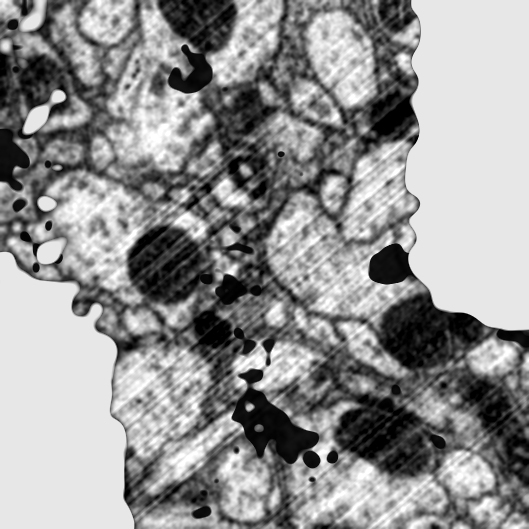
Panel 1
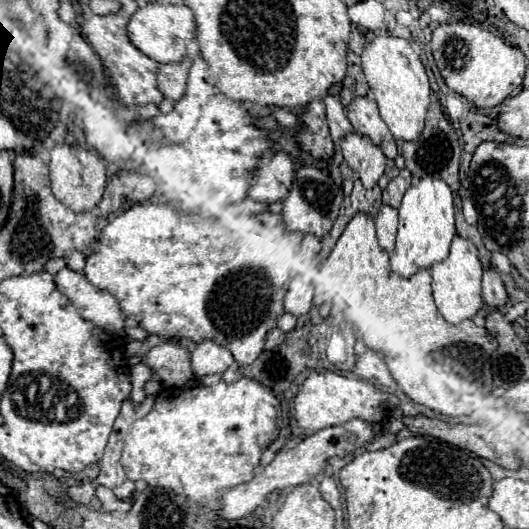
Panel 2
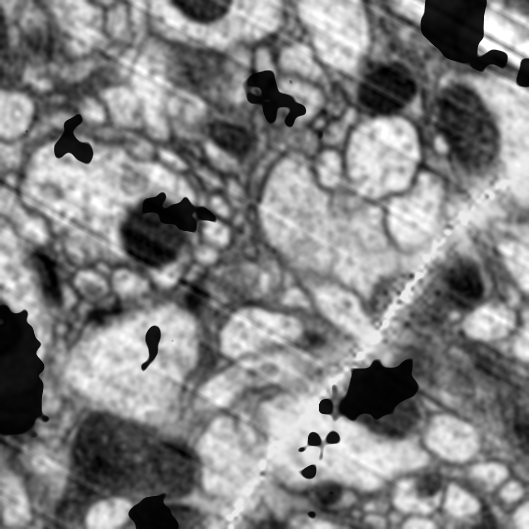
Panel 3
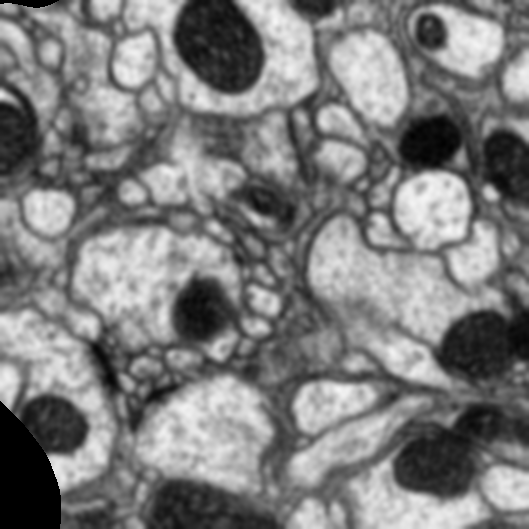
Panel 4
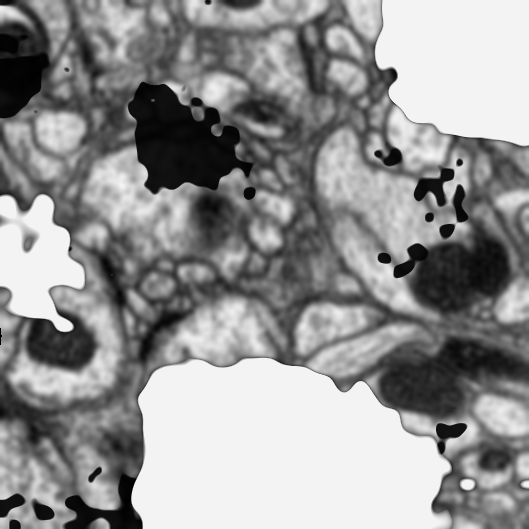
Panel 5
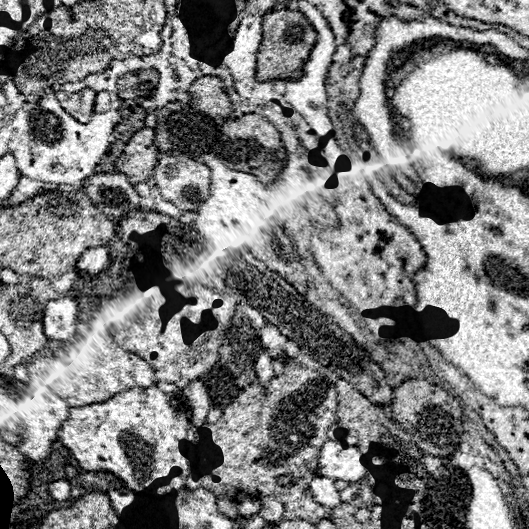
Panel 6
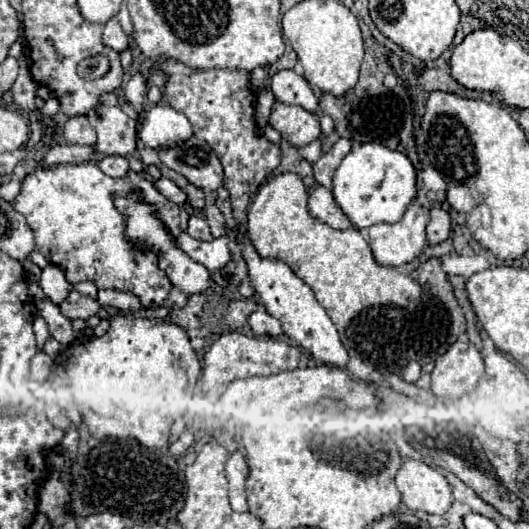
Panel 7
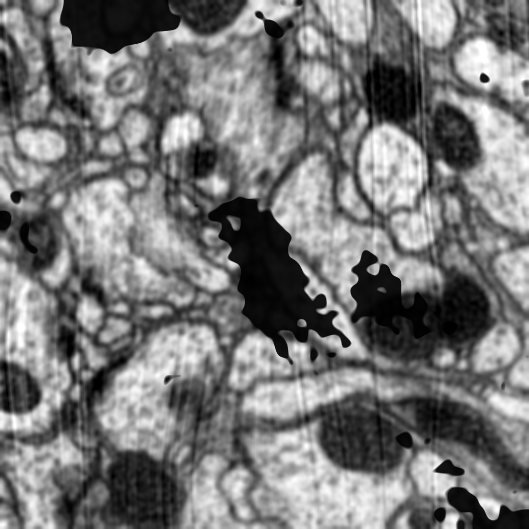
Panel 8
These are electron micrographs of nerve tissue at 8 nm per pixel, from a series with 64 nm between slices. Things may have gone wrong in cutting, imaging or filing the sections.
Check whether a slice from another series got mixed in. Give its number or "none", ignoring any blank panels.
6

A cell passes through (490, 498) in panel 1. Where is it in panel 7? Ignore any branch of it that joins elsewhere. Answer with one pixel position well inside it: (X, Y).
(481, 528)

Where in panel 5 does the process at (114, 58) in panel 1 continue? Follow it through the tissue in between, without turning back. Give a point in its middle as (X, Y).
(158, 14)

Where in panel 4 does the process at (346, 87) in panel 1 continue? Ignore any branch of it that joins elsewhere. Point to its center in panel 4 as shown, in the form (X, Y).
(366, 63)

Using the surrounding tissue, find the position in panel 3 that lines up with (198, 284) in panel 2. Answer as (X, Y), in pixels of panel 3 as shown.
(113, 210)

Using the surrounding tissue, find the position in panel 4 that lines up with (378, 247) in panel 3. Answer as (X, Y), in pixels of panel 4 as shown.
(446, 296)

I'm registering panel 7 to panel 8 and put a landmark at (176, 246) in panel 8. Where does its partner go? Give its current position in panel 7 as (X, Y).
(155, 235)

